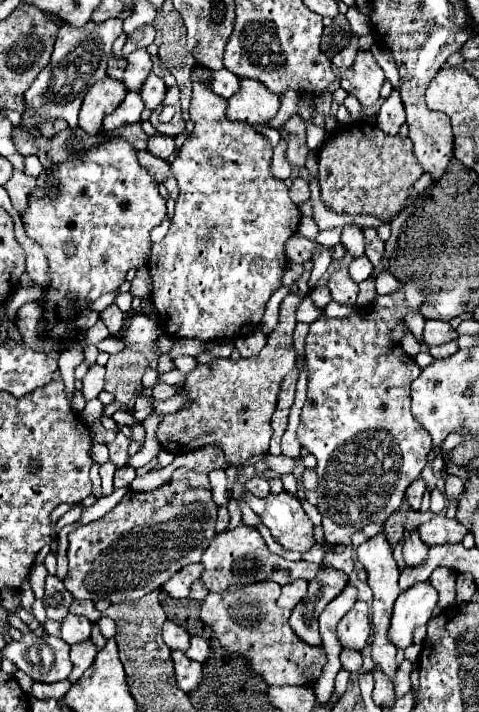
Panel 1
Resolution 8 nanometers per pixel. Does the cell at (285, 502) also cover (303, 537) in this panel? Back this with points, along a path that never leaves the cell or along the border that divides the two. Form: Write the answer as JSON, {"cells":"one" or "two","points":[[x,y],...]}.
{"cells":"one","points":[[296,538]]}

